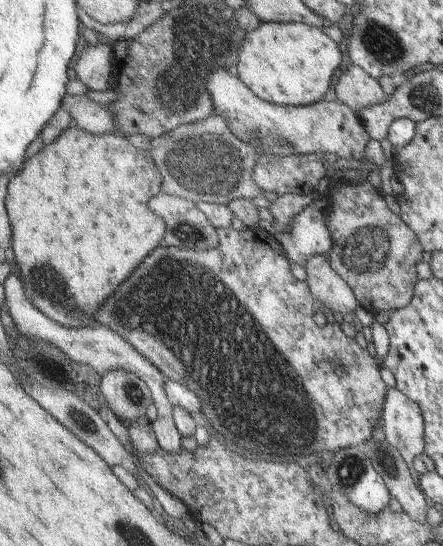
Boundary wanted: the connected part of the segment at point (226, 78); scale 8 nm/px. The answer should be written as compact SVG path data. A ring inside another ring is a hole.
M216 68L206 80L213 106L211 114L222 117L231 132L247 145L254 146L260 155L316 155L331 152L343 160L362 160L369 132L362 124L361 117L339 99L320 100L308 105L280 105L255 96L247 85L231 71Z

